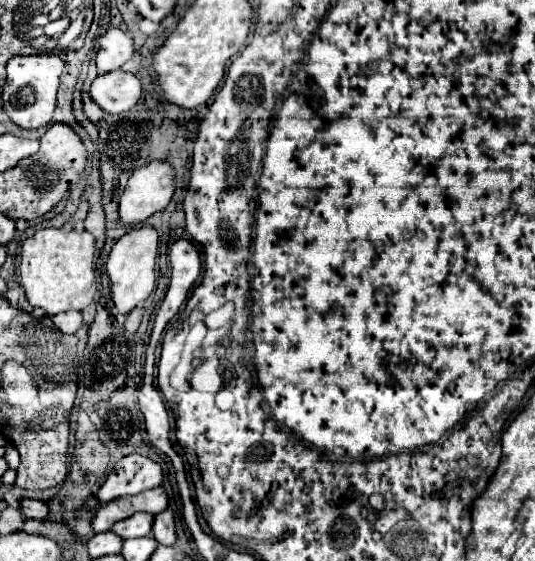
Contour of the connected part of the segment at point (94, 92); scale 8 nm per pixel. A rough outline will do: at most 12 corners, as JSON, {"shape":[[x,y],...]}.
{"shape":[[121,69],[99,75],[89,97],[109,115],[141,97],[141,81]]}

